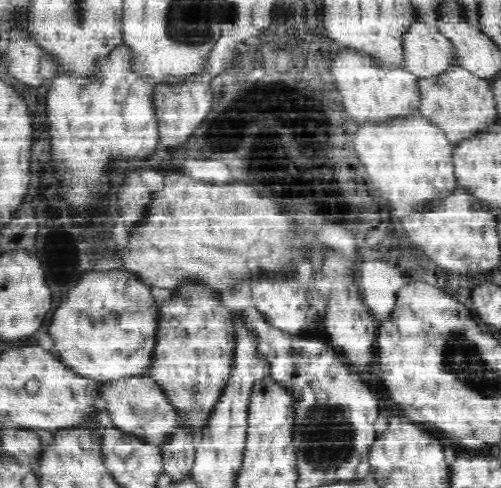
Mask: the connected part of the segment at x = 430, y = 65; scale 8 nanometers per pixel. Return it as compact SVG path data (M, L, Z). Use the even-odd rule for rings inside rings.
M416 21L404 38L405 68L420 80L447 75L456 66L455 45L437 28Z

